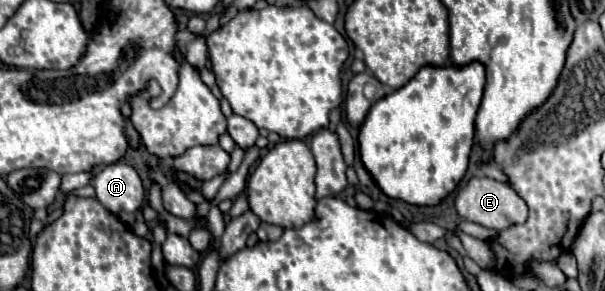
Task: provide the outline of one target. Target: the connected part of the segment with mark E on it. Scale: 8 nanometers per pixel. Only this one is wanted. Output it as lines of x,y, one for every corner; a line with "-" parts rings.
472,177
470,183
458,191
456,195
456,211
466,219
466,221
472,221
472,223
478,223
478,225
484,225
488,229
496,229
496,231
504,231
512,225
520,225
520,223
526,223
528,219
528,205
526,201
506,183
500,183
500,181
494,181
490,177

